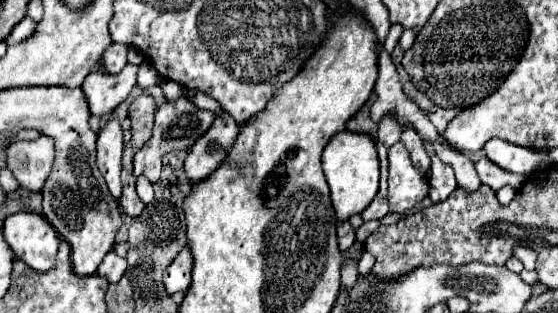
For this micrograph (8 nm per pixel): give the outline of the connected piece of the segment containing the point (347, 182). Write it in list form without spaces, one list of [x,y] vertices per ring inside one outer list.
[[[352,131],[336,133],[322,153],[322,169],[330,185],[336,217],[340,221],[346,221],[350,215],[362,213],[378,191],[380,163],[378,163],[376,143],[366,133],[352,133]]]

